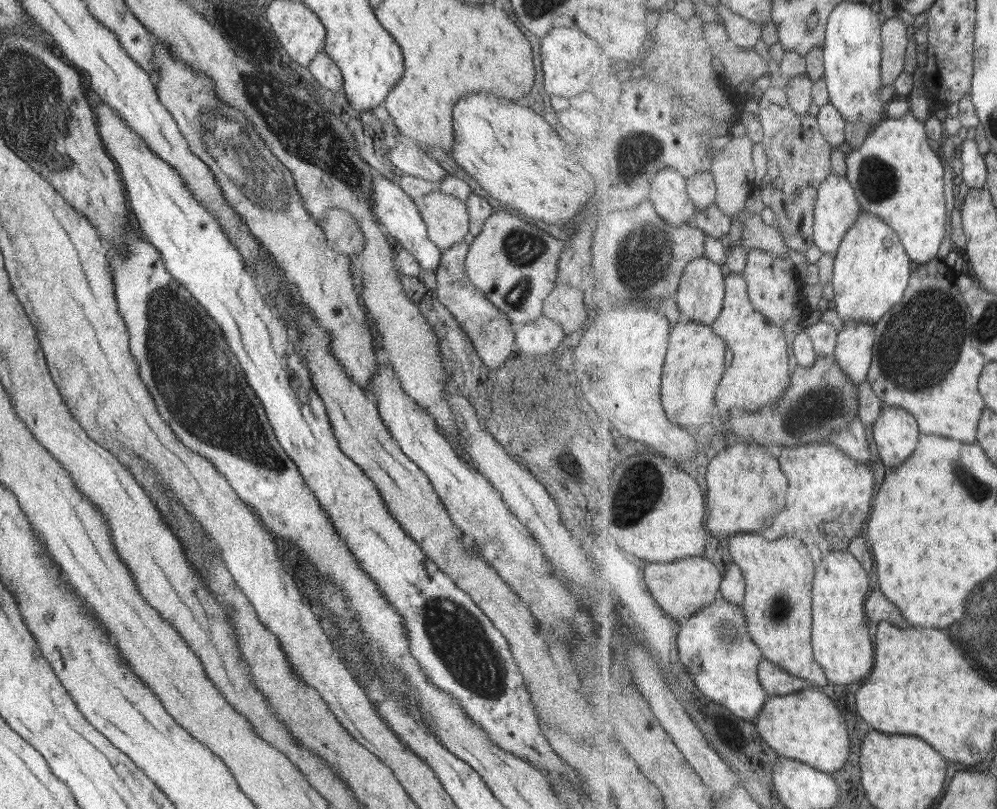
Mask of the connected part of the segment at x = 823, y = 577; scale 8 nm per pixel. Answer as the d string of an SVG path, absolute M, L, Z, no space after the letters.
M851 550L831 552L819 563L817 570L813 638L816 658L826 666L832 682L858 682L872 674L876 666L876 644L872 638L866 604L872 590L870 572Z

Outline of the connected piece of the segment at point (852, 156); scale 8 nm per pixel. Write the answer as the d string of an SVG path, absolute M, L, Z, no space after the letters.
M910 110L902 117L886 118L882 124L874 128L867 142L860 148L852 150L848 157L850 162L848 176L857 188L865 210L882 216L886 222L896 228L917 265L937 259L950 232L948 230L950 208L946 198L946 162L941 151L932 148L930 138L927 124Z

